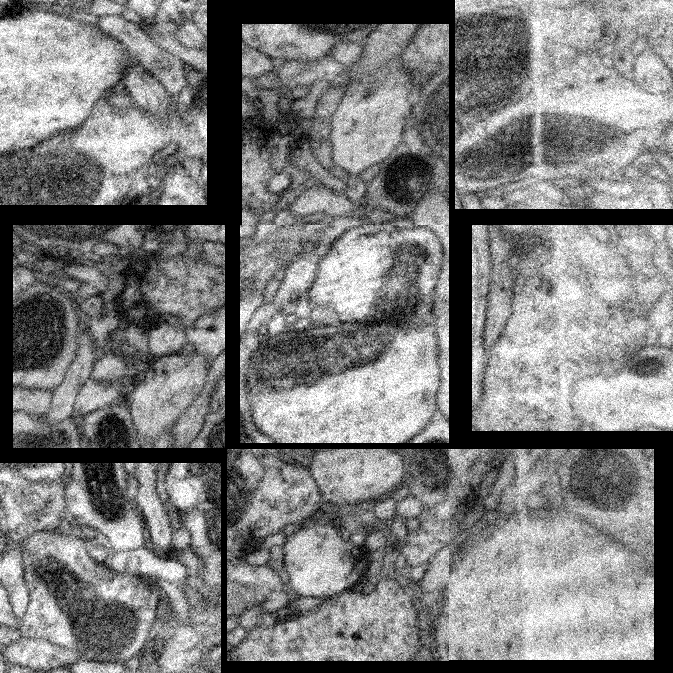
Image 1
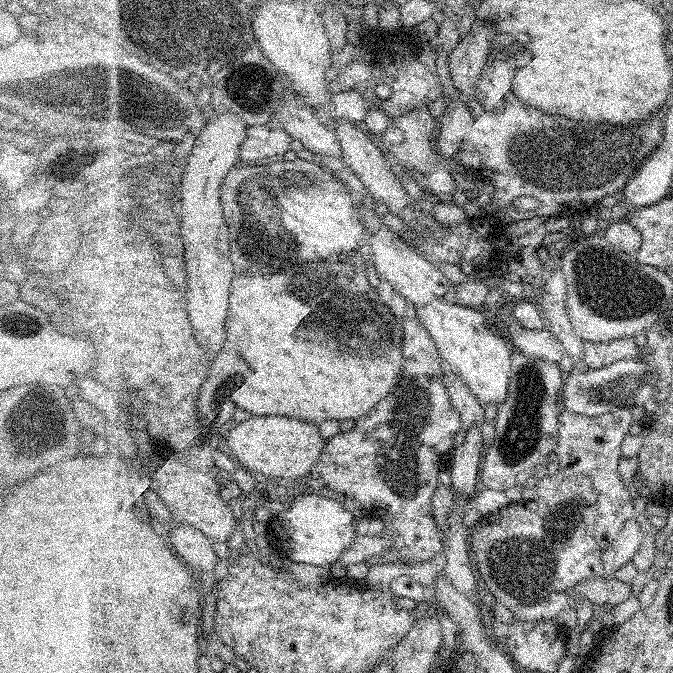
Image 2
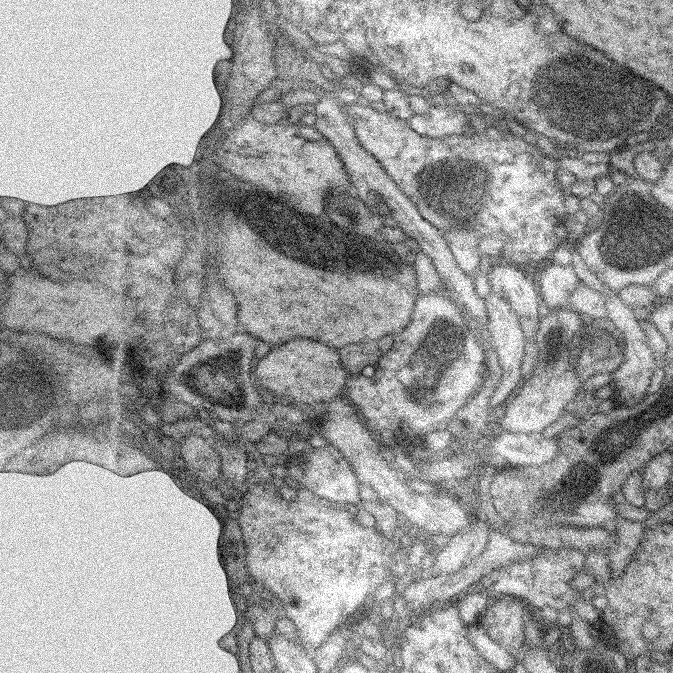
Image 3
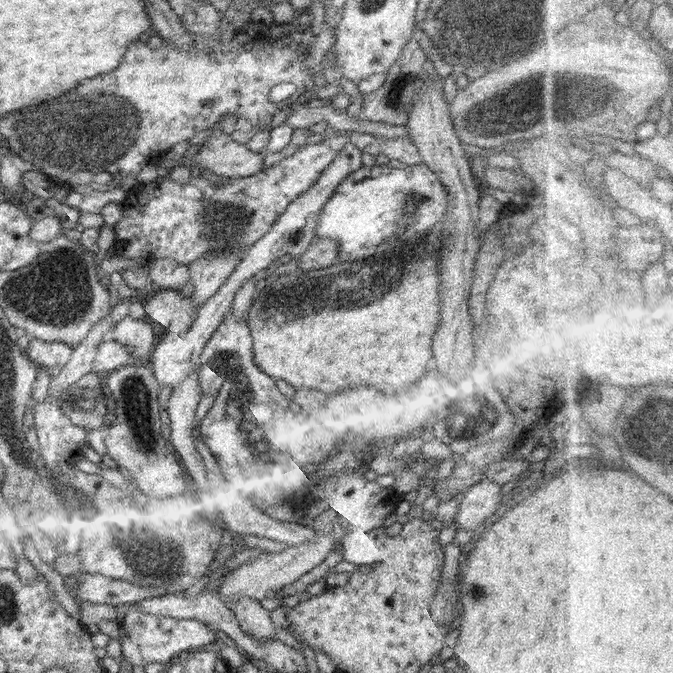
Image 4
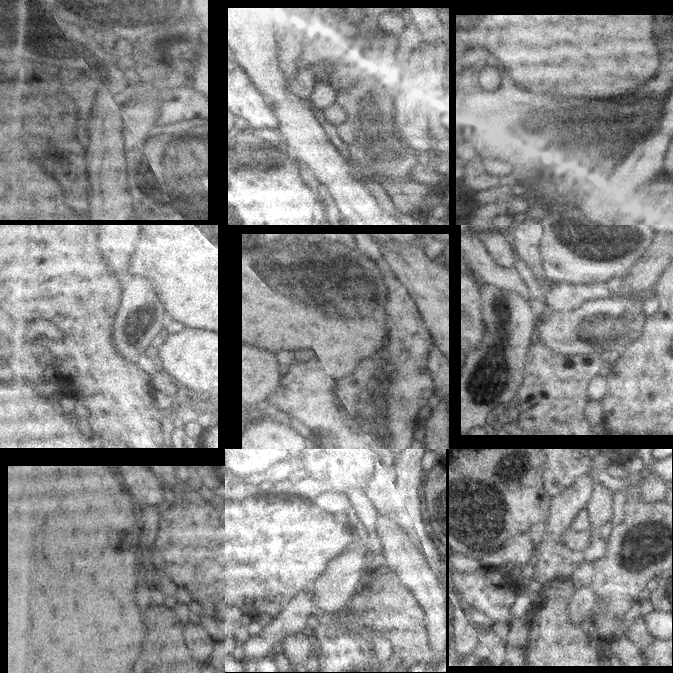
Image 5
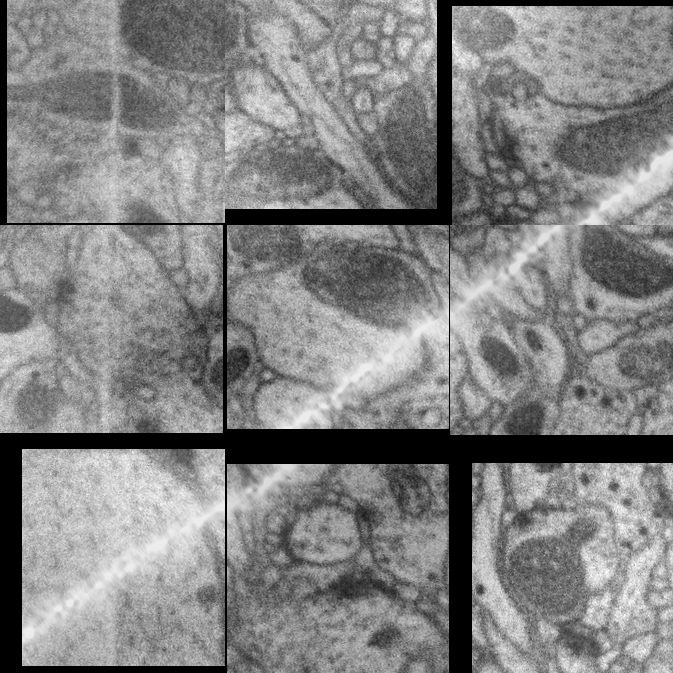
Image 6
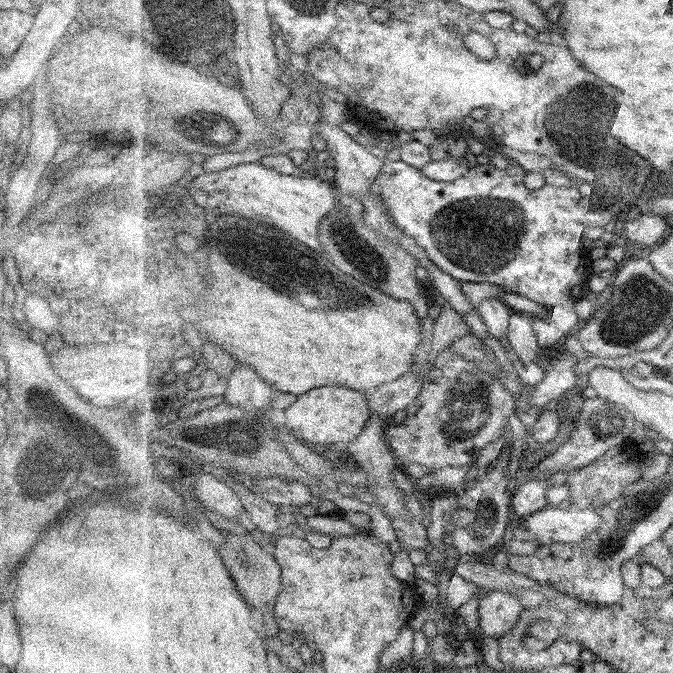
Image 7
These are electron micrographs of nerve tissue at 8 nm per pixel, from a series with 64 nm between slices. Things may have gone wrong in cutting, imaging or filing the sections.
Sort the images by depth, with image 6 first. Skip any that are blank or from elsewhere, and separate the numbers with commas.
6, 5, 2, 1, 4, 3, 7

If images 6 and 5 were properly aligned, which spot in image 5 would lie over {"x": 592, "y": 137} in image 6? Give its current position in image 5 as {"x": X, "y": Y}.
{"x": 559, "y": 129}

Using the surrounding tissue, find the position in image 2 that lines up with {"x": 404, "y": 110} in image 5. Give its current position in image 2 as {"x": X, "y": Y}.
{"x": 457, "y": 130}

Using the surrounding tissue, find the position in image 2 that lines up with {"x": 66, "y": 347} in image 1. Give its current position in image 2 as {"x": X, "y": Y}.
{"x": 571, "y": 299}

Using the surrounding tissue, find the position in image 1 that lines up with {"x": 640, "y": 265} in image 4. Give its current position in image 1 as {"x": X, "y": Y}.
{"x": 650, "y": 304}

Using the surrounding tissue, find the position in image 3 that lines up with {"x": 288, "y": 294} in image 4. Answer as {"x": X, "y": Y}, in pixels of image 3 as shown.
{"x": 381, "y": 255}

